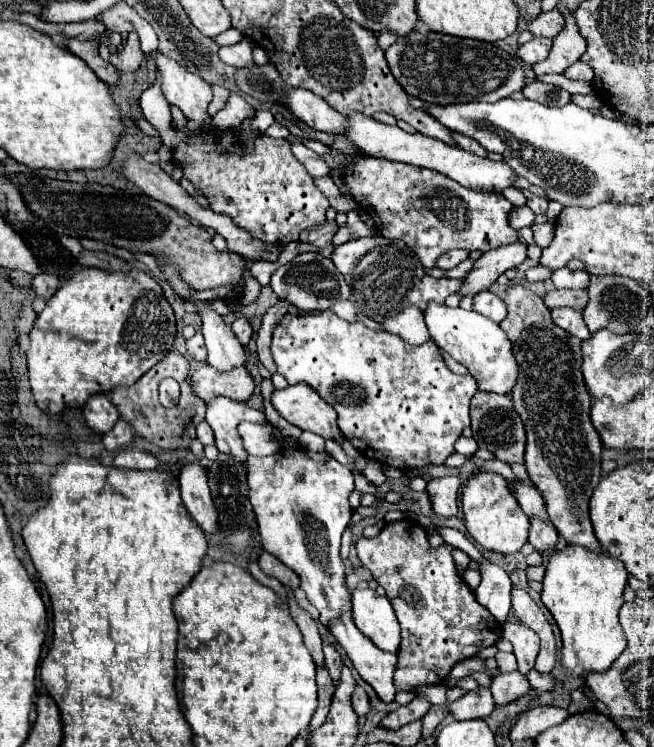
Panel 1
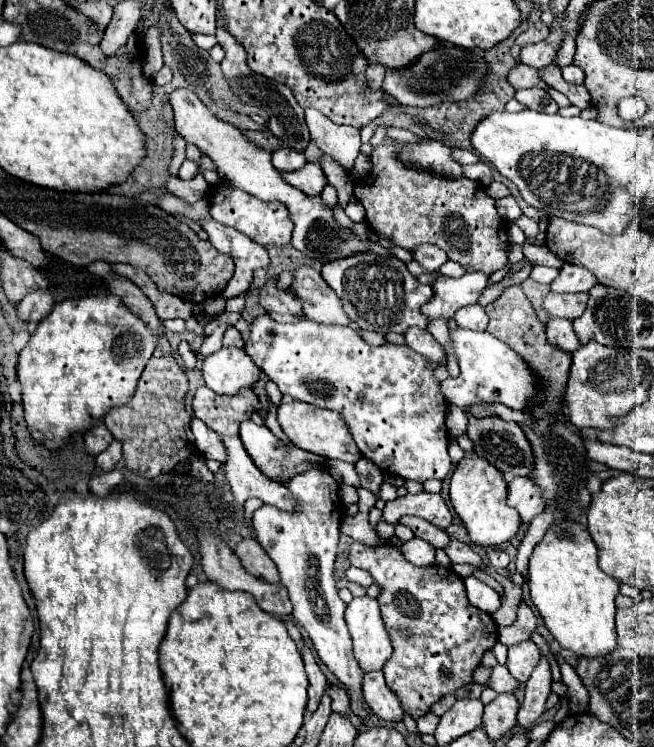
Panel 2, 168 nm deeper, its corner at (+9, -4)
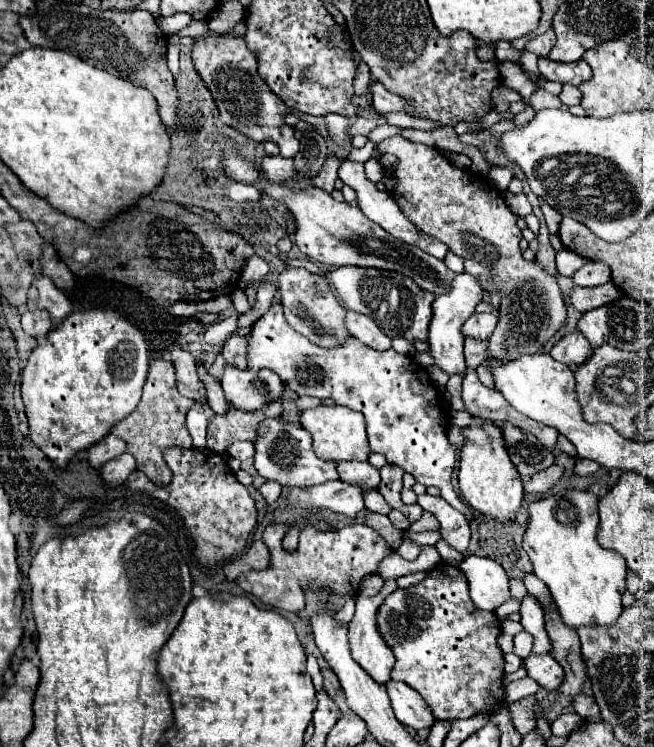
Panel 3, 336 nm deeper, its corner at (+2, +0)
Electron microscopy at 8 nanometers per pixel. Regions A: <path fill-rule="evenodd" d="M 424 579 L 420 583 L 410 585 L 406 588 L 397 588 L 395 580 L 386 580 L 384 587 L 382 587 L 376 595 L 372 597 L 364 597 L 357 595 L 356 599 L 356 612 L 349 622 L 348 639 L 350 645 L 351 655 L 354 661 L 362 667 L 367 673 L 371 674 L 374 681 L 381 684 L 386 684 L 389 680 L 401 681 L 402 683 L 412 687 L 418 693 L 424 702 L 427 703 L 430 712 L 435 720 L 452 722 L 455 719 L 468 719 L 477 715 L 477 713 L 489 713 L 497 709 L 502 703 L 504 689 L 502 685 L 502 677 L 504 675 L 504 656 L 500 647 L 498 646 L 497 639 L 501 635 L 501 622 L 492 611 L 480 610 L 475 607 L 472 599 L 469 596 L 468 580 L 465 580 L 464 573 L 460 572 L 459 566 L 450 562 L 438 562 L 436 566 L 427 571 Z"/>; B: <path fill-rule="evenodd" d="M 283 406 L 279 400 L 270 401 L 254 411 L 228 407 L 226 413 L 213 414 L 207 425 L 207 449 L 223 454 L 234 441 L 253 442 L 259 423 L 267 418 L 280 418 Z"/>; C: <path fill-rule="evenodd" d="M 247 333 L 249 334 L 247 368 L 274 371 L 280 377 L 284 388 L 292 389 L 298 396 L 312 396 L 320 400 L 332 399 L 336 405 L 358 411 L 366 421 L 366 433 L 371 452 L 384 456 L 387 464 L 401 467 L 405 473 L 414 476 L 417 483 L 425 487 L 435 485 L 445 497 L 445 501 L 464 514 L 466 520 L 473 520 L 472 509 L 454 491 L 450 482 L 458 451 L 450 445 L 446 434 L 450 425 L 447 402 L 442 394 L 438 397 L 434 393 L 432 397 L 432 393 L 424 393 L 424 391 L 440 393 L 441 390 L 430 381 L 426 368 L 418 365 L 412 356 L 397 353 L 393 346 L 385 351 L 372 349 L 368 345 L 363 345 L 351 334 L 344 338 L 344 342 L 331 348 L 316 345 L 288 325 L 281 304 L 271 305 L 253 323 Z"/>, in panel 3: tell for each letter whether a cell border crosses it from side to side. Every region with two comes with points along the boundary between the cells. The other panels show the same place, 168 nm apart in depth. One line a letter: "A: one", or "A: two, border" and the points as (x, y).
A: two, border (396, 587), (381, 603), (376, 616), (379, 633), (394, 657), (390, 671), (391, 679)
B: one
C: one

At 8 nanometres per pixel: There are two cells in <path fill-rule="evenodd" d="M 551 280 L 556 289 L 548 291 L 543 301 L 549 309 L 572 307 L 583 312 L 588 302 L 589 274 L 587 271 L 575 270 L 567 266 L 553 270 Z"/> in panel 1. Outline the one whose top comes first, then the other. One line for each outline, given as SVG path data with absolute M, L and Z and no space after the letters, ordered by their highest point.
M567 266L553 270L551 280L555 288L571 290L586 290L589 284L589 274L587 271L575 270Z
M556 288L548 291L543 301L551 310L558 307L572 307L572 309L578 309L583 312L588 299L587 290Z

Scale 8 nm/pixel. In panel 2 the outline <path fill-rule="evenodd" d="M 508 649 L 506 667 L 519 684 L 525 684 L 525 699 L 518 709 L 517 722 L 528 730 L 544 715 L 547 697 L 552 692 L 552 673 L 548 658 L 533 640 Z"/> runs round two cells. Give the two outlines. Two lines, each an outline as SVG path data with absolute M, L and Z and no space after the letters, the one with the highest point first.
M533 640L508 647L508 649L506 667L509 673L519 684L527 682L534 666L540 662L542 652Z
M543 655L524 683L525 699L518 709L517 722L525 730L533 728L544 715L547 697L552 692L552 681L548 658Z

